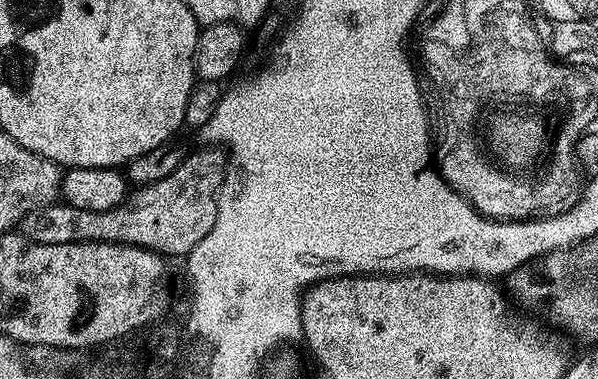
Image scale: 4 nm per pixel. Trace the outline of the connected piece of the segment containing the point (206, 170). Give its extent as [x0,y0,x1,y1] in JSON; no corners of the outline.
[23,149,226,256]

